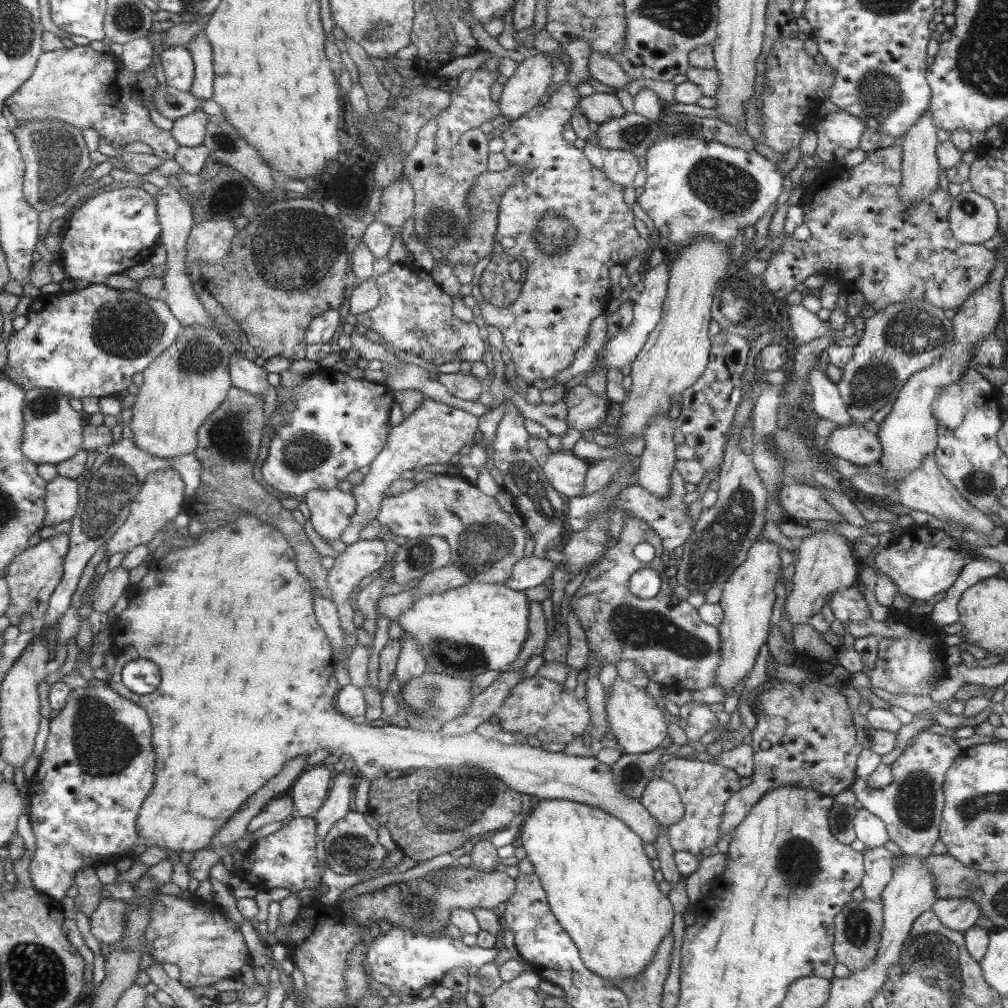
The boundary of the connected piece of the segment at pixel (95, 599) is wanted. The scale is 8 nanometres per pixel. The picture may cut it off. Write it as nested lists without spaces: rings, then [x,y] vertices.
[[[119,566],[112,571],[108,571],[98,582],[97,587],[91,596],[93,610],[98,612],[108,612],[115,608],[117,600],[126,594],[129,583],[129,570],[127,566]]]

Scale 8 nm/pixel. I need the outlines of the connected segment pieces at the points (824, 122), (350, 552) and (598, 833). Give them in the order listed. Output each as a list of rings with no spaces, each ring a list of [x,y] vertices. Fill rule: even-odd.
[[[830,111],[818,123],[814,154],[825,162],[836,164],[847,152],[858,148],[864,123],[860,117],[848,112]]]
[[[379,538],[373,540],[357,539],[354,543],[346,545],[345,549],[335,557],[333,567],[327,570],[327,588],[331,590],[332,603],[340,611],[338,615],[339,624],[346,634],[355,632],[355,628],[353,627],[353,614],[346,606],[350,592],[361,578],[367,575],[373,576],[381,568],[385,562],[385,556],[385,546],[383,546],[383,541]]]
[[[565,799],[534,800],[517,836],[533,873],[540,878],[553,916],[579,949],[585,966],[613,984],[639,976],[653,962],[653,955],[669,934],[673,918],[669,900],[653,882],[653,870],[640,837],[623,821],[600,808]]]

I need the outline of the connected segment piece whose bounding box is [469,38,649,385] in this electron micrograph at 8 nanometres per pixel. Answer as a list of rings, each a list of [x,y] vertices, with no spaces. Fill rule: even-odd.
[[[581,38],[569,40],[563,46],[569,56],[567,77],[551,92],[549,100],[539,103],[524,115],[509,122],[509,127],[500,134],[503,149],[500,151],[507,158],[509,165],[519,166],[523,171],[511,183],[511,186],[500,196],[499,216],[496,221],[496,251],[513,255],[517,260],[508,265],[508,272],[515,280],[524,276],[524,282],[518,298],[507,307],[489,305],[479,292],[479,279],[484,264],[473,269],[473,279],[470,282],[470,296],[479,308],[480,316],[485,325],[497,328],[502,336],[502,351],[510,371],[515,376],[521,376],[527,385],[535,380],[545,380],[554,377],[559,370],[565,370],[571,365],[575,352],[585,344],[589,332],[589,322],[603,314],[609,302],[609,278],[607,272],[613,264],[623,266],[634,254],[640,254],[645,260],[647,240],[637,238],[639,234],[633,228],[633,214],[624,200],[624,188],[615,182],[607,180],[605,174],[597,170],[583,156],[581,144],[576,141],[569,144],[561,136],[563,124],[569,120],[573,108],[577,105],[579,96],[575,91],[579,82],[590,78],[587,71],[587,60],[591,48],[587,40]],[[511,237],[515,241],[512,248],[498,245],[502,238]]]

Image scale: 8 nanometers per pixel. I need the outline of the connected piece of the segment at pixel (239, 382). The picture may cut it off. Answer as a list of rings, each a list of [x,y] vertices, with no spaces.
[[[229,348],[229,355],[229,381],[232,386],[249,392],[251,396],[262,396],[268,385],[265,369],[241,357],[238,349]]]

